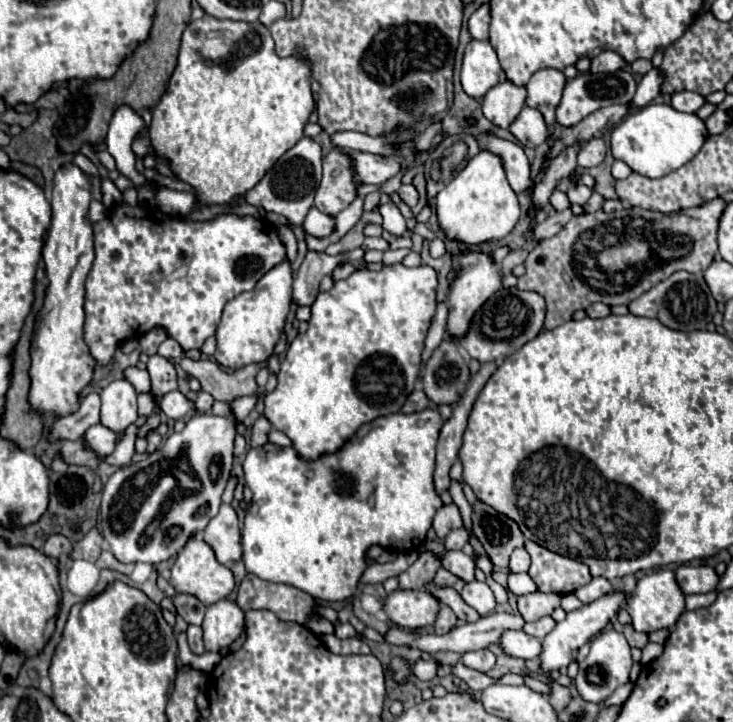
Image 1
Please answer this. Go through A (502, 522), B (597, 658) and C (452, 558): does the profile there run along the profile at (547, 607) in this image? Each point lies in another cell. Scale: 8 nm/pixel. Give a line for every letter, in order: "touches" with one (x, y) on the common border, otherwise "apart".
A: apart
B: apart
C: apart

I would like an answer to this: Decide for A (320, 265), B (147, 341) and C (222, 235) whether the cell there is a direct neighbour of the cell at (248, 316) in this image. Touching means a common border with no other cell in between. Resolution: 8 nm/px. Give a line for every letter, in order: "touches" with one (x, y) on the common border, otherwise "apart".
A: touches (291, 286)
B: apart
C: touches (244, 291)

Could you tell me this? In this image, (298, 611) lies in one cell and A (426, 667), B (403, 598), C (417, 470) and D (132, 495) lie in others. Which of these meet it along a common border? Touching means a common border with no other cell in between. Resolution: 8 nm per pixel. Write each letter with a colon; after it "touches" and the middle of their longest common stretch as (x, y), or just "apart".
A: apart
B: apart
C: touches (283, 583)
D: apart

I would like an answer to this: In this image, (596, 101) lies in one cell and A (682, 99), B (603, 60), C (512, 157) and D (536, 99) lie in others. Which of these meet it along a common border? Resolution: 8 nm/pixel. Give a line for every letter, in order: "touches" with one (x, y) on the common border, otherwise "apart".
A: apart
B: touches (606, 72)
C: apart
D: touches (559, 100)

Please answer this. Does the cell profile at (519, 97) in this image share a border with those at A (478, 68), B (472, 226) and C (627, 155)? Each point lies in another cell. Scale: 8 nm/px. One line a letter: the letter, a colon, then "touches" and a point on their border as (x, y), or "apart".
A: touches (491, 88)
B: apart
C: apart

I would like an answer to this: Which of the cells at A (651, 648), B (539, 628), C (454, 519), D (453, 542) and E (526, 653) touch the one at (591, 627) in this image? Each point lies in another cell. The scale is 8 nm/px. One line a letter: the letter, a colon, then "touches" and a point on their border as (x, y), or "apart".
A: apart
B: touches (549, 632)
C: apart
D: apart
E: touches (540, 651)

